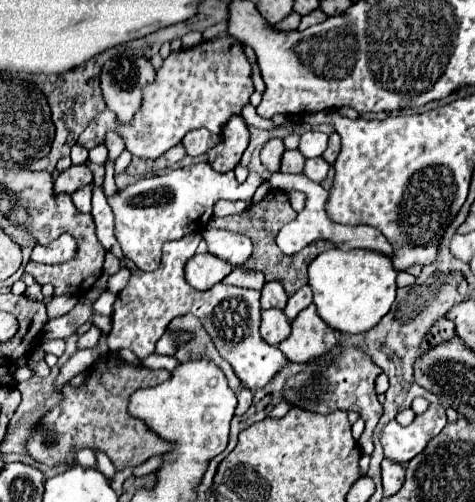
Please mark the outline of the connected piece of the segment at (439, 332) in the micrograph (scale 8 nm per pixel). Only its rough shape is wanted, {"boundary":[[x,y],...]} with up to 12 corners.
{"boundary":[[446,318],[434,322],[420,348],[446,342],[454,336],[454,324]]}

